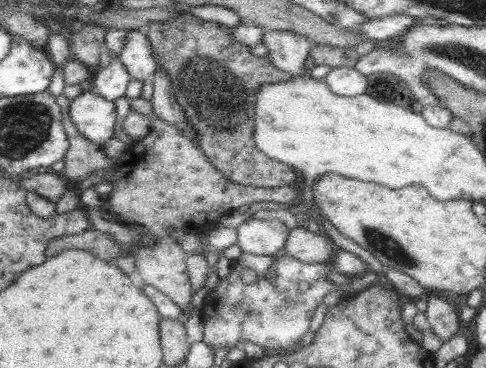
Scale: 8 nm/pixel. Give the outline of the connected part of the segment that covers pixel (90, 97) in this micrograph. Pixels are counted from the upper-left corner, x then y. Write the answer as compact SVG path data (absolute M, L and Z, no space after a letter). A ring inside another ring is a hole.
M95 89L83 90L74 100L72 116L87 138L103 145L115 136L119 114L115 101L98 95Z

